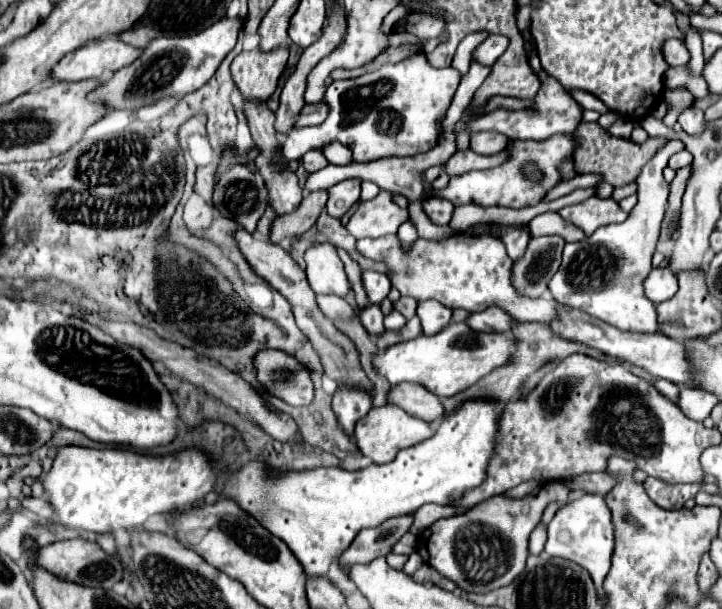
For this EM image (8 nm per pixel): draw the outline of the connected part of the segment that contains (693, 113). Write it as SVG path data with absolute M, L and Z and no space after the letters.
M689 106L685 110L681 110L681 116L679 116L679 124L681 128L687 132L687 134L701 134L703 132L703 110L695 108L695 106Z

